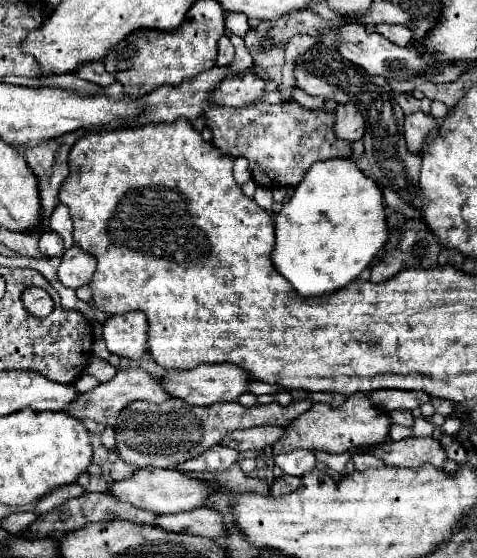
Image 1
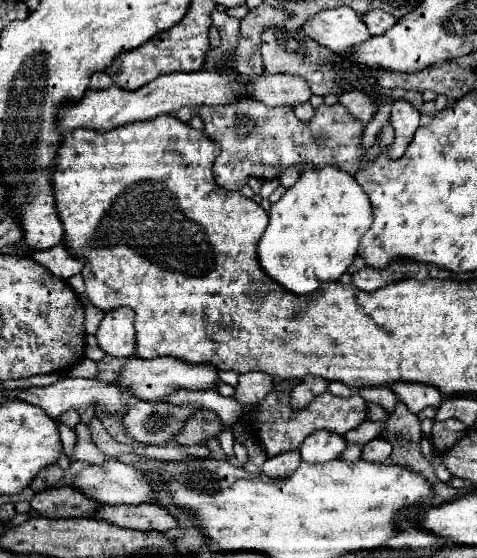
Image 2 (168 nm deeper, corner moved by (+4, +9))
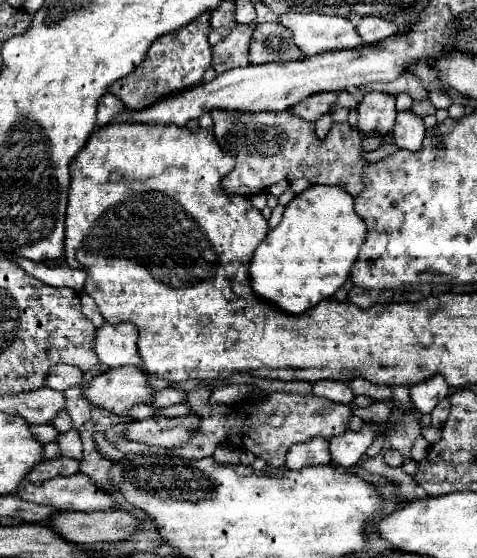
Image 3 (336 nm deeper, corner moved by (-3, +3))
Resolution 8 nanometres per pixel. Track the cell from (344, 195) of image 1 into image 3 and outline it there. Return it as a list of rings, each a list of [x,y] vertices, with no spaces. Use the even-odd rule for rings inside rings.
[[[310,186],[286,206],[282,222],[268,232],[250,260],[250,286],[254,294],[286,314],[302,314],[320,300],[330,298],[350,276],[350,268],[366,238],[366,224],[354,212],[354,198],[338,186]]]

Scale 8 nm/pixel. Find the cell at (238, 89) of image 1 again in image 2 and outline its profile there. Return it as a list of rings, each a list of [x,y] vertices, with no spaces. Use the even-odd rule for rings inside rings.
[[[263,74],[257,80],[249,80],[253,88],[253,98],[267,106],[295,106],[311,98],[307,82],[291,74]]]

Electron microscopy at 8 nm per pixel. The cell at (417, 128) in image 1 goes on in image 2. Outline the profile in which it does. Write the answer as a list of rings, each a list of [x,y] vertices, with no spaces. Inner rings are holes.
[[[397,100],[391,106],[391,124],[395,128],[395,140],[389,146],[389,156],[399,158],[419,128],[419,110],[413,108],[407,100]]]

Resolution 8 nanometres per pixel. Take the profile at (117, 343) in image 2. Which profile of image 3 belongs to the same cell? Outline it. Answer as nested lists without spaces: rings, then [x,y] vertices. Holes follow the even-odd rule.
[[[124,322],[124,324],[104,324],[96,330],[94,338],[94,352],[100,360],[100,364],[108,368],[118,366],[136,366],[142,368],[138,350],[136,350],[136,326]]]

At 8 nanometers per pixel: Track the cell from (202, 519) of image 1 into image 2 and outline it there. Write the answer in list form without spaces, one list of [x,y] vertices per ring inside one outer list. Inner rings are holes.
[[[137,504],[137,506],[101,506],[97,518],[109,520],[121,528],[133,530],[159,530],[167,532],[177,526],[177,518],[159,504]]]

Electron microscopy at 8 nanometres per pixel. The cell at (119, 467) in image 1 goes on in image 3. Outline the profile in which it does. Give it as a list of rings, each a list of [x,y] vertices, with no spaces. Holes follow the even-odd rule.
[[[68,430],[68,432],[58,434],[56,444],[60,446],[60,456],[74,458],[74,460],[82,458],[82,440],[76,430]]]

